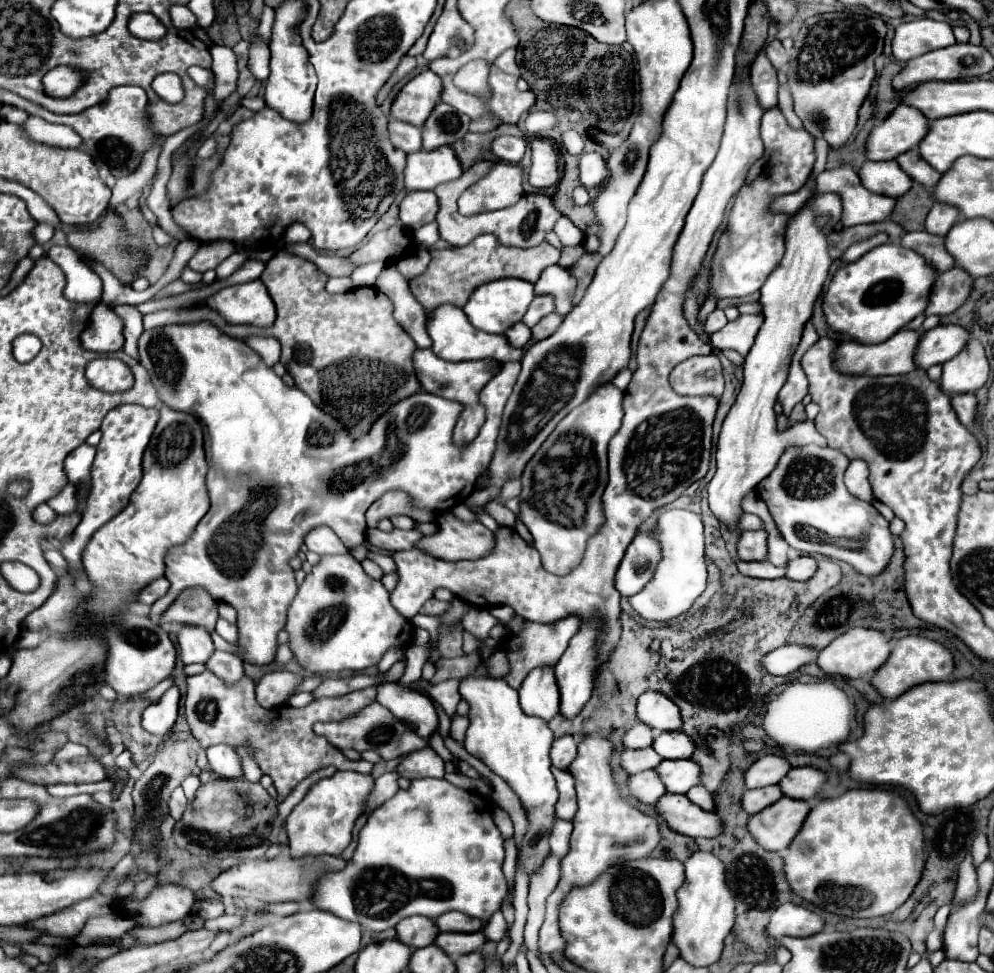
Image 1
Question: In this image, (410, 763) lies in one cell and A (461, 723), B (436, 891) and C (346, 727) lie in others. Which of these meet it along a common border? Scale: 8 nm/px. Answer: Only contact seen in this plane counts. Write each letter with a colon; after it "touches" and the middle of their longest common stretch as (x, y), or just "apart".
A: apart
B: touches (427, 777)
C: touches (416, 750)

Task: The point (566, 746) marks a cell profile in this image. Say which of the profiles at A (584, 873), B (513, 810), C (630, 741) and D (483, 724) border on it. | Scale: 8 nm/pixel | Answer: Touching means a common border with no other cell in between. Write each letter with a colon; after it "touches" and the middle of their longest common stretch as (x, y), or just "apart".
A: touches (576, 753)
B: apart
C: apart
D: touches (549, 752)

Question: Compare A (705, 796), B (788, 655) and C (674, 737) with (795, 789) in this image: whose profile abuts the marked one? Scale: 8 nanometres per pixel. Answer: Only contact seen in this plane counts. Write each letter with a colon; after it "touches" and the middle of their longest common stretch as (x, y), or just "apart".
A: apart
B: apart
C: apart

